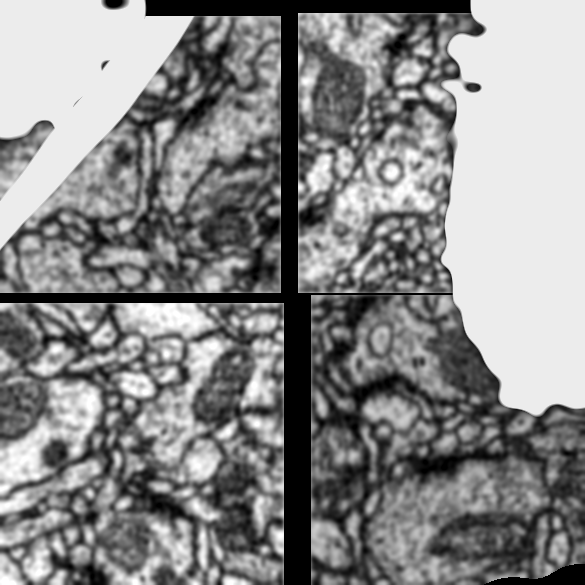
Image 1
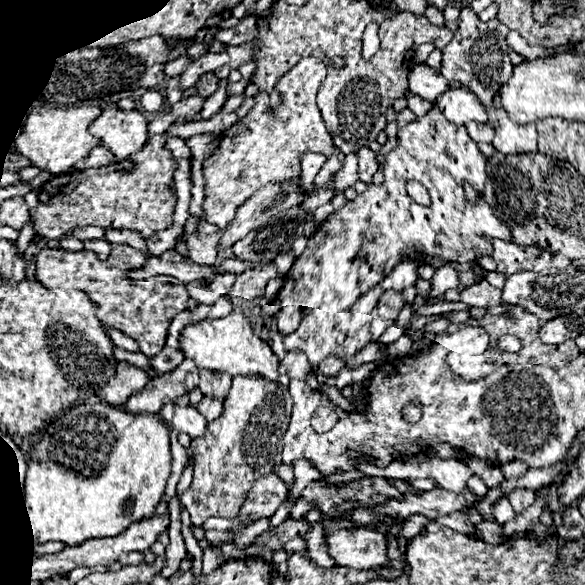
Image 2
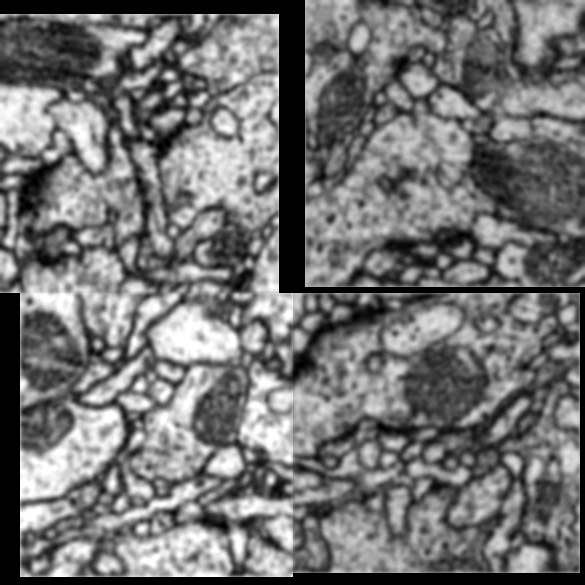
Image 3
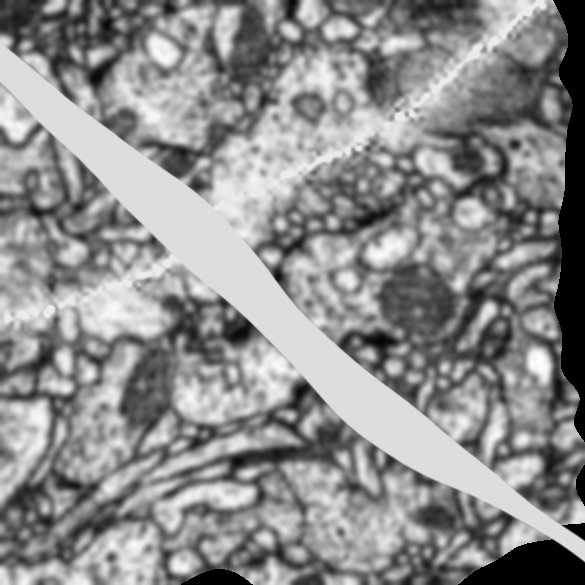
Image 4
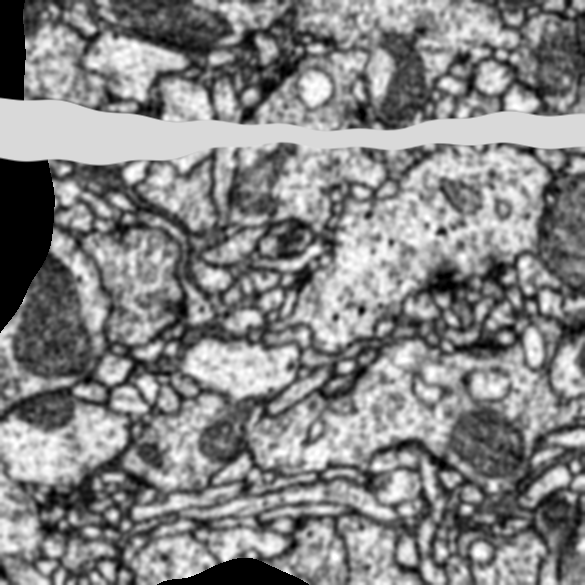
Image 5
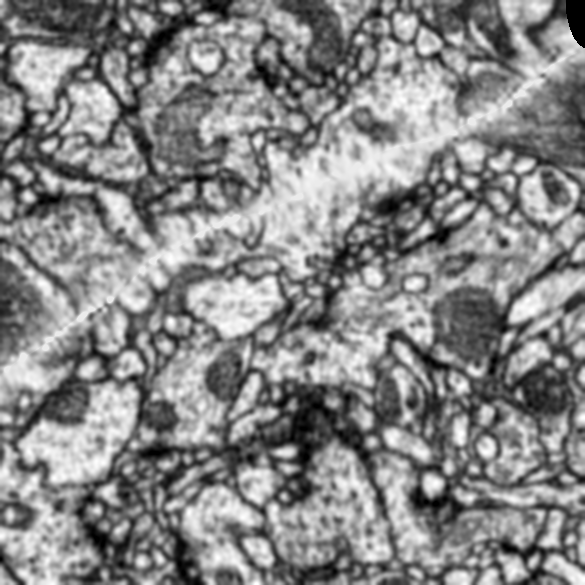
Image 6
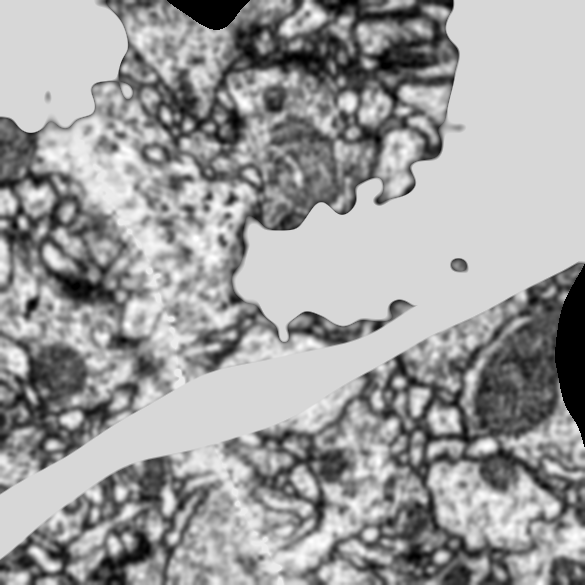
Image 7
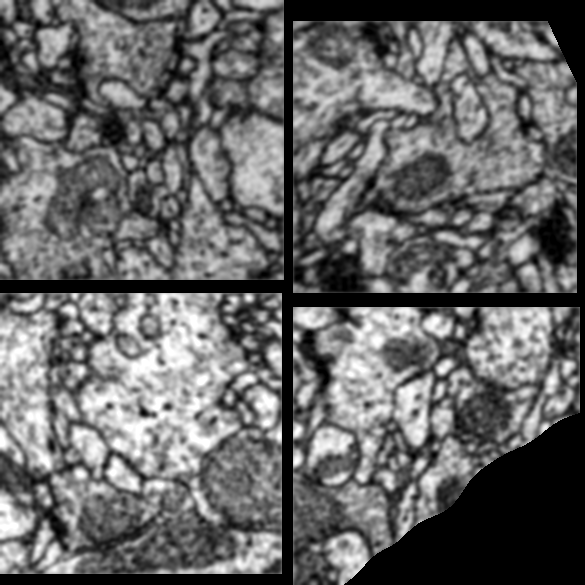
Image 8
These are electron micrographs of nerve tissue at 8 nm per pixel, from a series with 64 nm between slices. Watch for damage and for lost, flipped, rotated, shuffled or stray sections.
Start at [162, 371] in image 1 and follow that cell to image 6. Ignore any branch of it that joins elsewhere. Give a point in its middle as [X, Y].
[164, 344]

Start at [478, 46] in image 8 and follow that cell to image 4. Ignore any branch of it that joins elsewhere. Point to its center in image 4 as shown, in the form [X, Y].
[185, 563]

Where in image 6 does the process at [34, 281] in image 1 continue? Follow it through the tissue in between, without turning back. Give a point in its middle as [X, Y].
[63, 236]

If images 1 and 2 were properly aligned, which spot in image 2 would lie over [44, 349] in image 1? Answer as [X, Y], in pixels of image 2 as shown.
[107, 374]

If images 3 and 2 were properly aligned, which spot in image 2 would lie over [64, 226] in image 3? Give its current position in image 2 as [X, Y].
[86, 223]

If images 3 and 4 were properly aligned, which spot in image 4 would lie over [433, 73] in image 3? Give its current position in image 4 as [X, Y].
[320, 5]

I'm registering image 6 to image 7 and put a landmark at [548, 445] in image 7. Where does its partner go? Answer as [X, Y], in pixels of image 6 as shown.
[21, 380]

